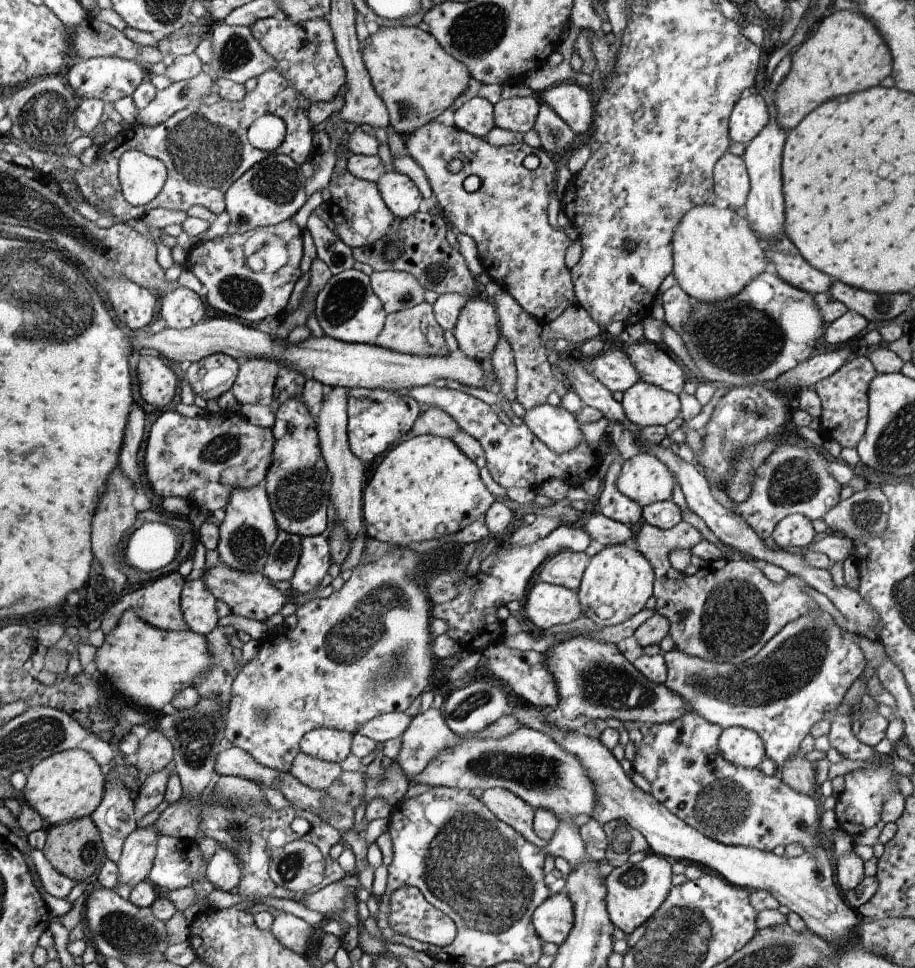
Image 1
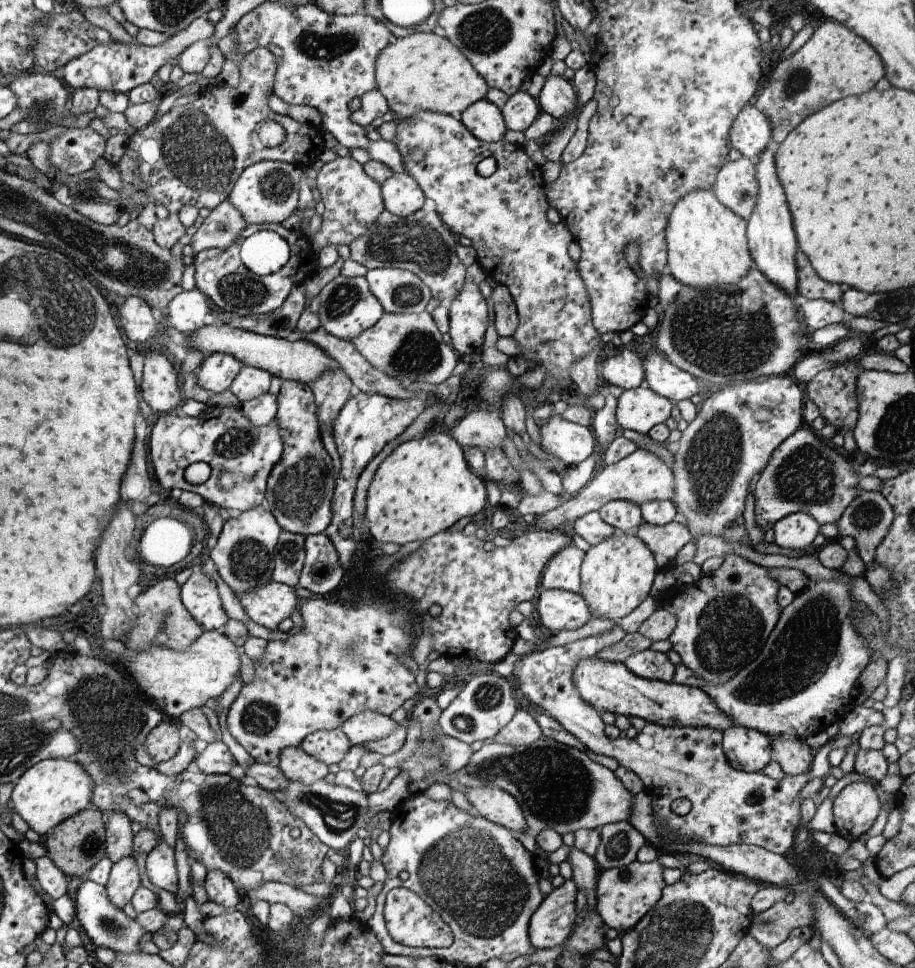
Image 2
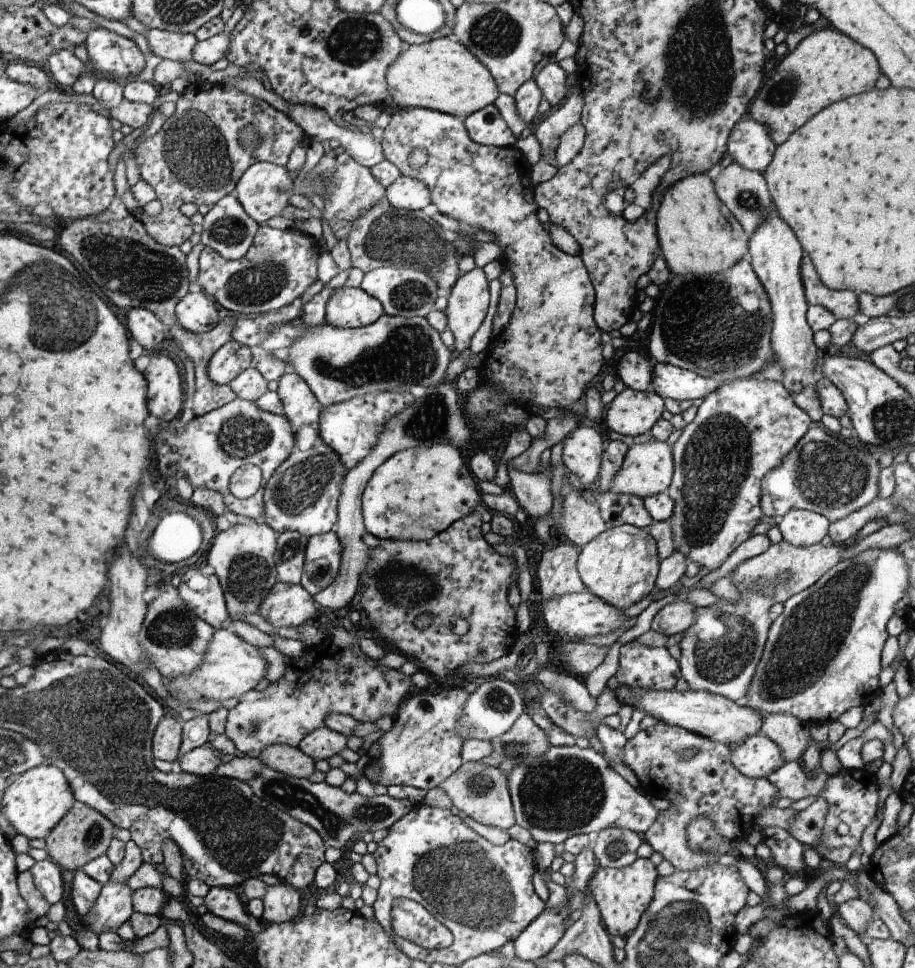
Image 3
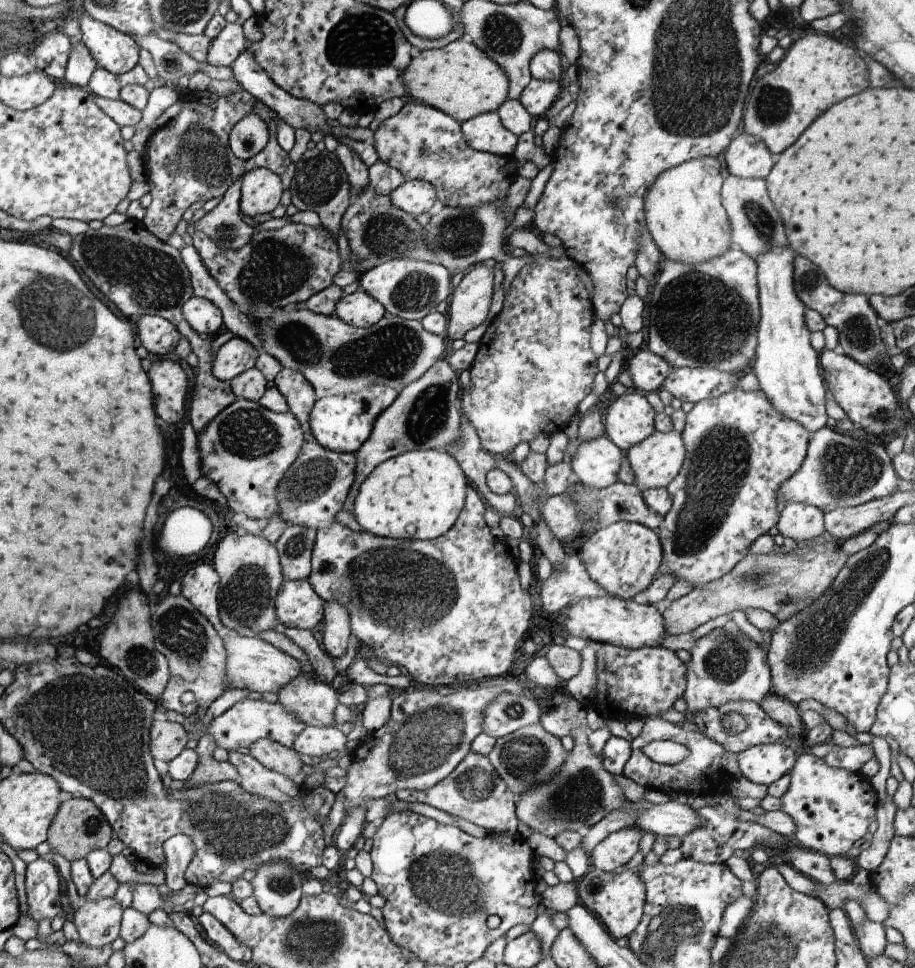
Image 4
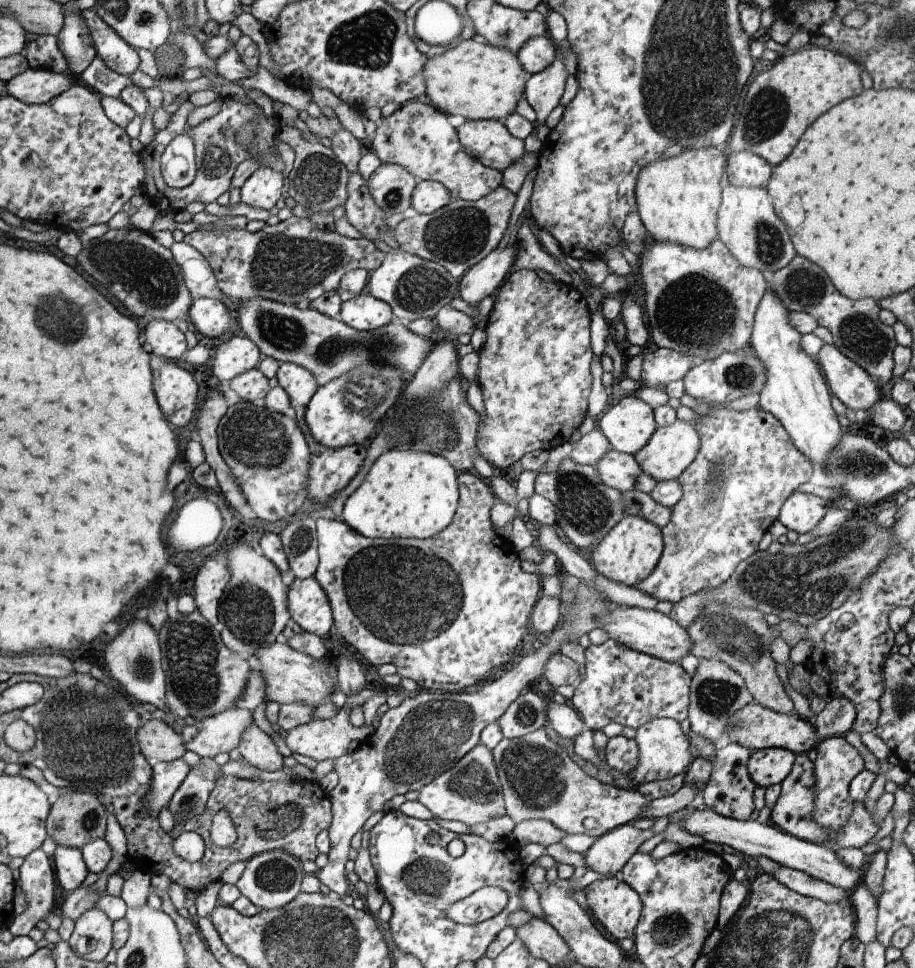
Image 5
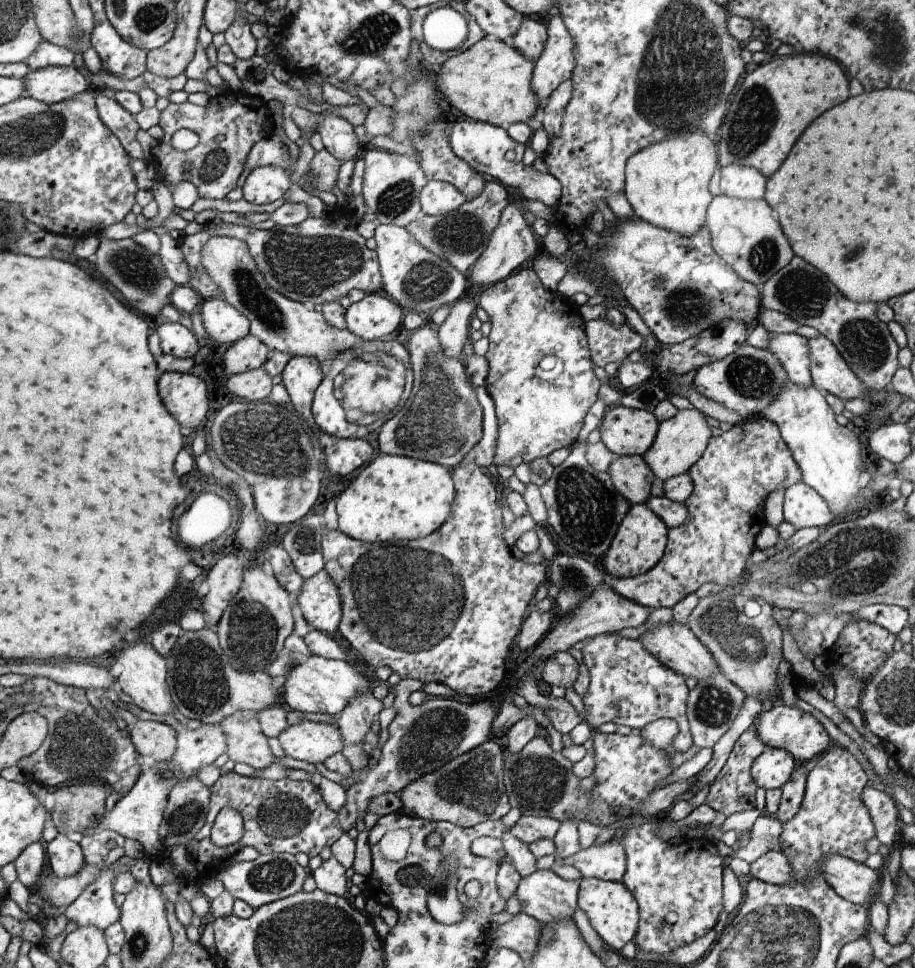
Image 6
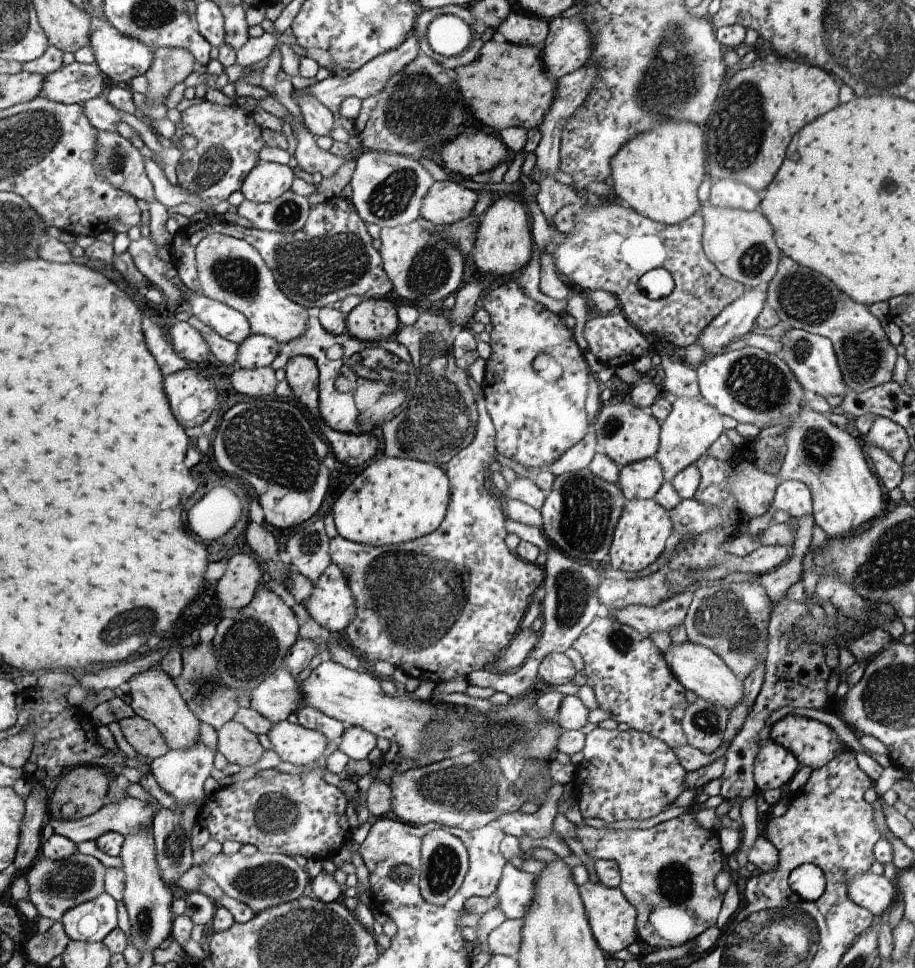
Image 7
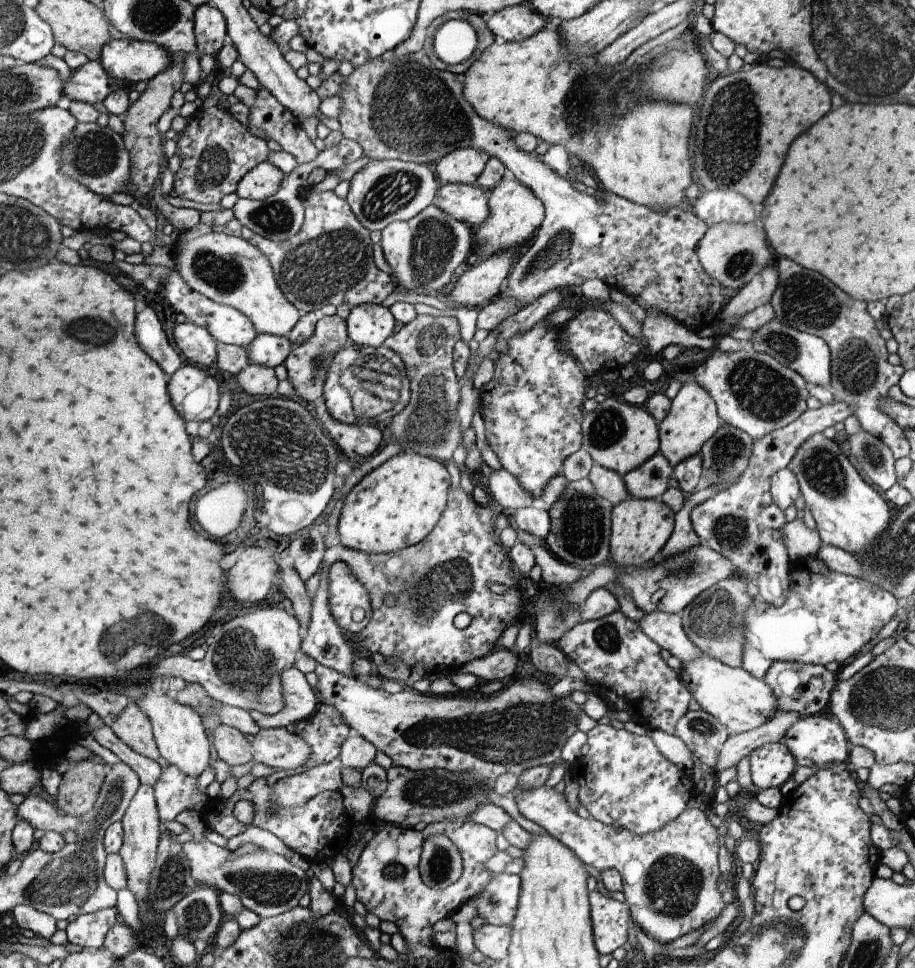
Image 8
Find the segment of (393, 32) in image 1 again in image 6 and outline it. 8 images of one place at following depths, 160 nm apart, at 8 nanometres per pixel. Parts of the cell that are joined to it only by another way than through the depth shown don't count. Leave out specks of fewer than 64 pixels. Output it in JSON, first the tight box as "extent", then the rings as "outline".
{"extent":[435,37,539,127],"outline":[[[483,37],[467,50],[451,56],[435,72],[442,98],[466,118],[504,127],[525,122],[537,117],[539,100],[534,94],[531,80],[535,62],[528,60],[514,46],[509,46],[498,38]]]}

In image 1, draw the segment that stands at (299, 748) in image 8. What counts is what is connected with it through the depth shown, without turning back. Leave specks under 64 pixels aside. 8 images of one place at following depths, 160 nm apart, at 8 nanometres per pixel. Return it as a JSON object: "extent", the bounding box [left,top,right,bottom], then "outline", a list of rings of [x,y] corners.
{"extent":[301,728,350,763],"outline":[[[320,728],[303,737],[301,753],[324,761],[341,763],[350,754],[350,734],[347,731]]]}

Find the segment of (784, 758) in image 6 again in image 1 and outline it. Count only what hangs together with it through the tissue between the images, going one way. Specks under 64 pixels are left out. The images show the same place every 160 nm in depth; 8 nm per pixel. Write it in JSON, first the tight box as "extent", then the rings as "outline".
{"extent":[718,727,767,768],"outline":[[[743,727],[724,729],[718,745],[724,760],[743,768],[757,768],[767,757],[762,738],[756,732]]]}

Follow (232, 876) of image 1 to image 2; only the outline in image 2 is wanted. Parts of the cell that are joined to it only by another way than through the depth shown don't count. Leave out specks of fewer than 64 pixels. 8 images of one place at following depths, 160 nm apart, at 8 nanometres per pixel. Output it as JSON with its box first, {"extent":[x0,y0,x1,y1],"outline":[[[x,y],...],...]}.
{"extent":[205,870,242,910],"outline":[[[207,870],[205,890],[208,900],[230,910],[238,905],[242,894],[242,890],[218,870]]]}

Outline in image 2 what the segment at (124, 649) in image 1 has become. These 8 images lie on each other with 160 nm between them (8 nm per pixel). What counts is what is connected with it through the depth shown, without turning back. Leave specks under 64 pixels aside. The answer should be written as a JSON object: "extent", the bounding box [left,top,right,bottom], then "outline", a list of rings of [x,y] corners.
{"extent":[119,630,241,717],"outline":[[[222,630],[204,631],[203,636],[186,652],[179,652],[154,646],[152,650],[136,652],[125,648],[126,652],[119,656],[128,673],[144,694],[152,698],[152,702],[164,710],[168,717],[180,717],[196,707],[206,706],[212,699],[218,698],[235,684],[240,678],[241,658],[238,645]]]}

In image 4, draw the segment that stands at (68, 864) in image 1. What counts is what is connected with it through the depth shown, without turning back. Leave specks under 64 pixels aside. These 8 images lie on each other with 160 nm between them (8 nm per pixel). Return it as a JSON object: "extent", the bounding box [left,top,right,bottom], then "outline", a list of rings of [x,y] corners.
{"extent":[48,796,112,862],"outline":[[[73,796],[60,805],[59,812],[56,813],[55,821],[52,821],[48,829],[48,844],[51,852],[60,854],[62,858],[72,862],[78,859],[86,858],[87,854],[96,849],[104,849],[108,842],[112,840],[111,824],[106,822],[103,811],[90,799]]]}

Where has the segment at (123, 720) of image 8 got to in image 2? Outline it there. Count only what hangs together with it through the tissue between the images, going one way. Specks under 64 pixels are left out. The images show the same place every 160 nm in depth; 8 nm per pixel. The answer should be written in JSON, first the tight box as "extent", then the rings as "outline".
{"extent":[143,722,182,766],"outline":[[[161,722],[148,734],[146,742],[143,744],[146,753],[152,756],[156,766],[162,762],[167,762],[176,757],[179,753],[182,741],[179,734],[180,724]]]}

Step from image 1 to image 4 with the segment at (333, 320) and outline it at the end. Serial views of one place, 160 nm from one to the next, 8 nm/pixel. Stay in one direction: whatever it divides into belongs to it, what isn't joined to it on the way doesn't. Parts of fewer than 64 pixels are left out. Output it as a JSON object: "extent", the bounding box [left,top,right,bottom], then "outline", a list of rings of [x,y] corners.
{"extent":[334,289,386,327],"outline":[[[362,289],[342,297],[334,312],[345,323],[355,327],[375,325],[386,313],[383,303]]]}

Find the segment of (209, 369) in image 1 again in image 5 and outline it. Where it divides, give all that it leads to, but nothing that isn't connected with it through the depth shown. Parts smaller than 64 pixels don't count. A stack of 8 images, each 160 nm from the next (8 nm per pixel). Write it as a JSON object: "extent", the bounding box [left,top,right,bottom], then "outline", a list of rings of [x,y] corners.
{"extent":[213,334,263,382],"outline":[[[244,334],[234,335],[213,352],[213,373],[222,382],[238,377],[240,373],[256,369],[263,360],[263,351]]]}

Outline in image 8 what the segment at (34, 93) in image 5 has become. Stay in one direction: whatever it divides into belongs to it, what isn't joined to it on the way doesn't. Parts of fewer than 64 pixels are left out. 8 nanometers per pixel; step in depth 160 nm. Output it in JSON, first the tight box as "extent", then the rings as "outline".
{"extent":[64,61,117,104],"outline":[[[88,61],[77,69],[71,69],[70,77],[64,80],[64,95],[72,101],[82,101],[96,104],[102,102],[117,87],[111,76],[104,70],[102,63],[98,61]]]}

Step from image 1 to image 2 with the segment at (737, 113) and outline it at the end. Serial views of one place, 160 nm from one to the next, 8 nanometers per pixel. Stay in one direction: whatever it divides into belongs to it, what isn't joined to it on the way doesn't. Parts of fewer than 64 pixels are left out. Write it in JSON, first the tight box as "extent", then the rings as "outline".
{"extent":[729,104,772,162],"outline":[[[748,104],[740,110],[729,133],[730,148],[736,149],[742,157],[752,162],[760,158],[760,154],[766,150],[766,146],[772,137],[770,122],[766,115],[756,106]]]}

